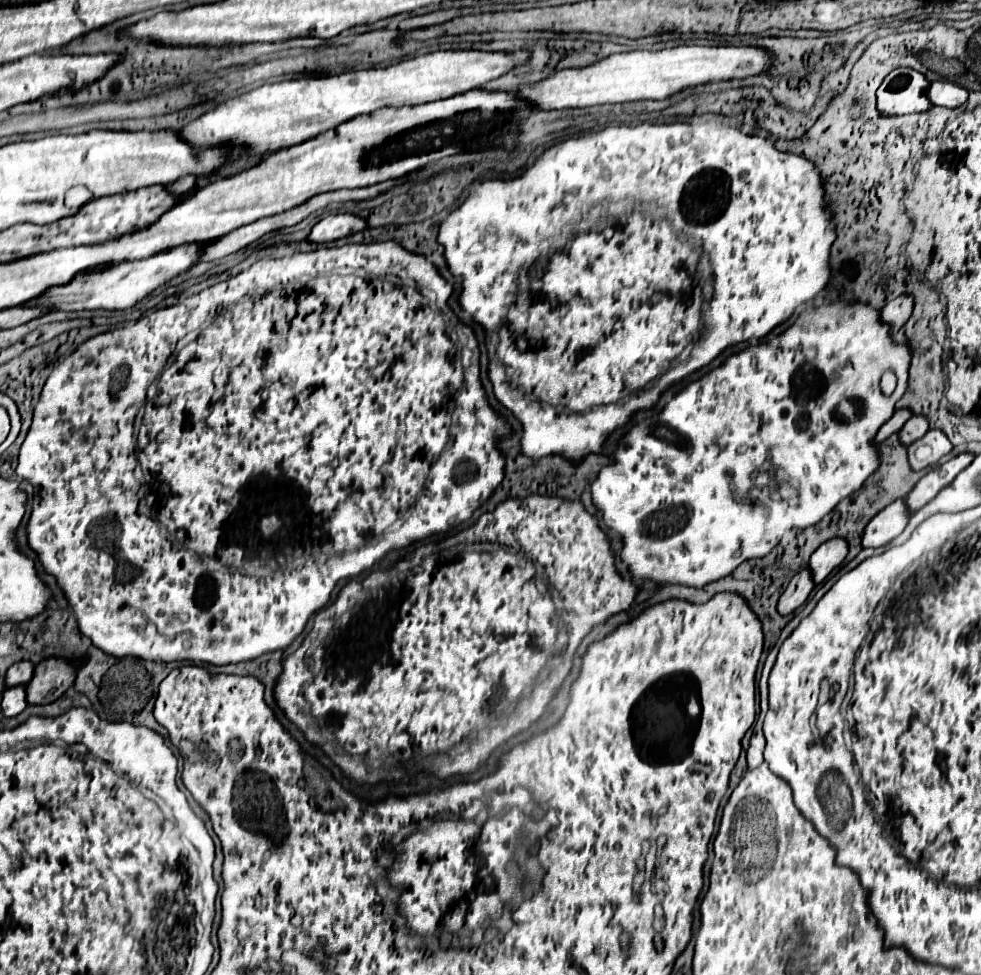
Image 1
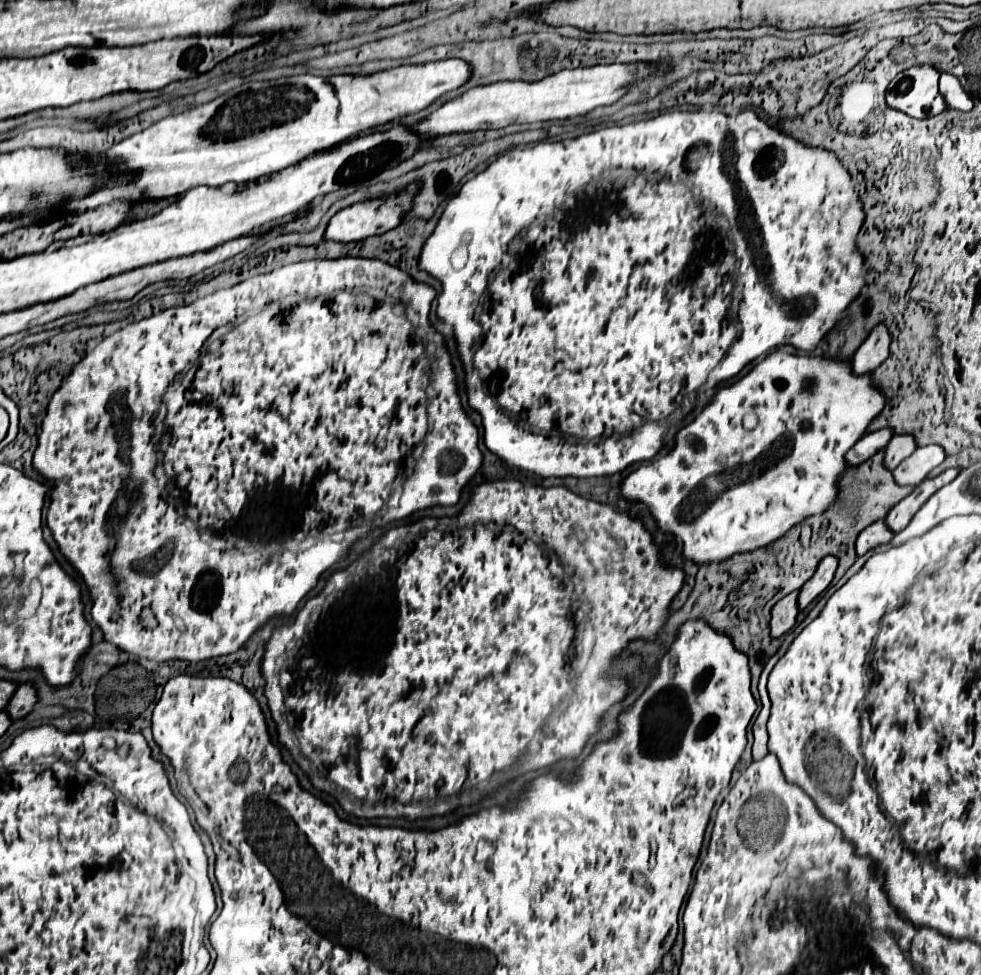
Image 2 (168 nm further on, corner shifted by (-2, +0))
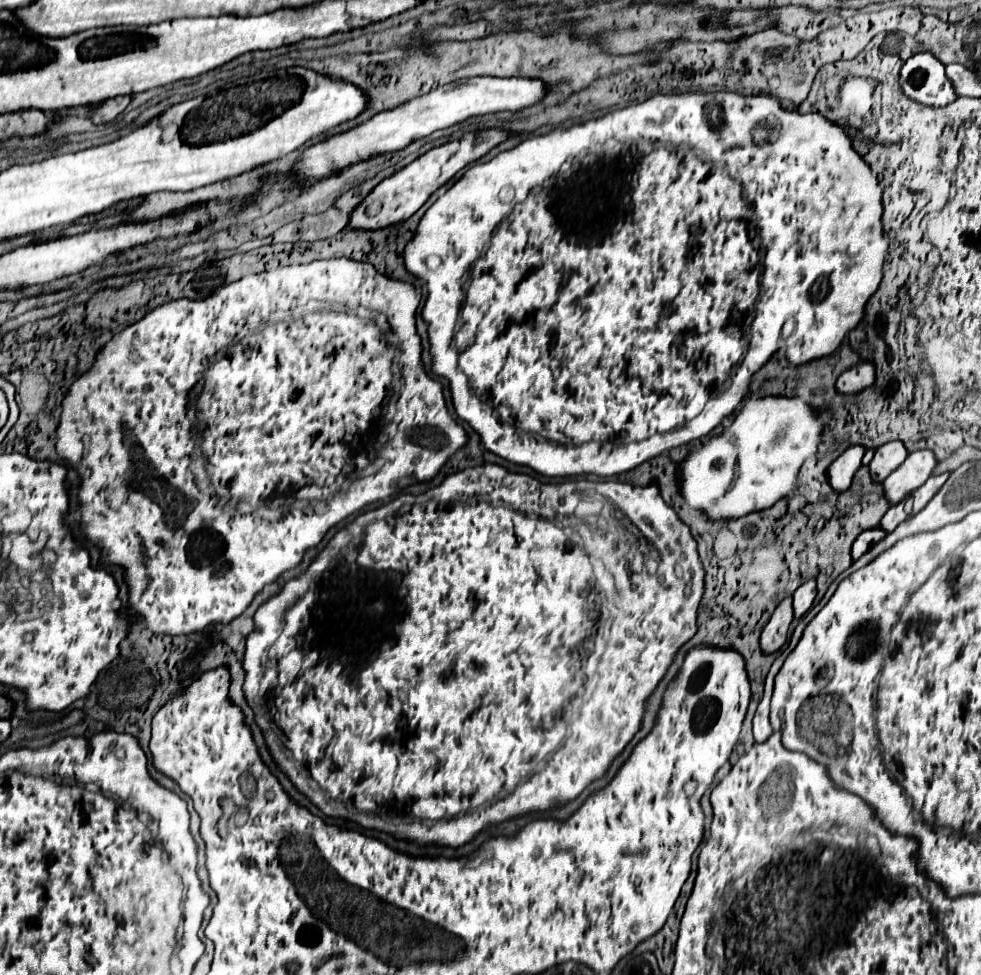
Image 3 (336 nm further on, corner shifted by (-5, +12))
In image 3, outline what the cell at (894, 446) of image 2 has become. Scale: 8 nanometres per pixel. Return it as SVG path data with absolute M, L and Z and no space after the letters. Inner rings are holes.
M889 442L883 444L881 448L875 450L875 456L869 464L869 472L871 472L871 480L875 484L883 482L893 470L897 470L907 458L907 450L903 448L903 442Z

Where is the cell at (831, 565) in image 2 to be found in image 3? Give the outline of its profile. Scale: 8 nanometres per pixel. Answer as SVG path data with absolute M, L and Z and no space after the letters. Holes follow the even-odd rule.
M807 580L793 594L793 612L795 612L795 618L801 618L811 608L813 598L815 598L815 580Z

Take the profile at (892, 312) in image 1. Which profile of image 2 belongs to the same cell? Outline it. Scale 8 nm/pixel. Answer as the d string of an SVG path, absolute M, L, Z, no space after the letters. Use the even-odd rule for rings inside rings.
M884 324L872 328L872 332L866 336L862 346L854 354L854 372L864 374L876 370L888 358L890 342L892 342L892 334Z

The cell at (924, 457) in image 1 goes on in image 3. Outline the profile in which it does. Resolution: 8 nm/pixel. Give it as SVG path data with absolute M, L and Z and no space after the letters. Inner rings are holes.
M931 450L911 452L907 460L895 472L891 472L891 476L887 476L887 480L883 482L883 492L887 502L891 506L903 502L913 490L917 490L921 484L927 482L935 464L937 460Z

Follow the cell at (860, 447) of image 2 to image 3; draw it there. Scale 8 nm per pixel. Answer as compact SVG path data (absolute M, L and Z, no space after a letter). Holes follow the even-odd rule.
M847 448L829 468L827 468L827 482L833 488L833 492L841 494L851 486L851 480L855 472L861 466L865 450L863 448Z

